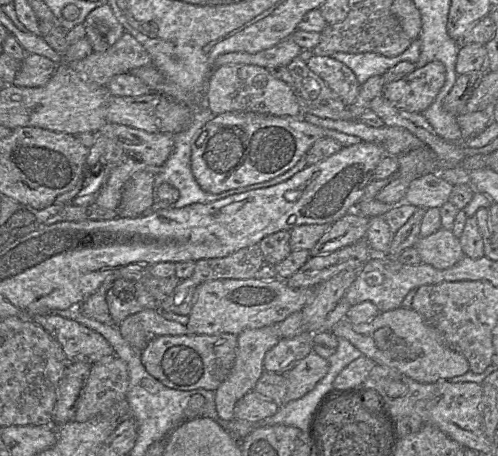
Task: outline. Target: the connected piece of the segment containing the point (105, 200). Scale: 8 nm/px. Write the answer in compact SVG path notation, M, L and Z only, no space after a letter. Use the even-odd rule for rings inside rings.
M127 155L126 158L111 171L106 184L99 192L94 204L104 209L118 210L126 182L137 172L150 171L156 175L158 169L159 168L152 168L146 163Z

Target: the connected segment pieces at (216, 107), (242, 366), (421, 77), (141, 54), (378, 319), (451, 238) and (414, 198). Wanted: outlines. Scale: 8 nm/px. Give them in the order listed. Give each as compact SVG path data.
M228 64L215 68L207 82L206 107L214 115L227 112L253 112L272 116L302 116L294 90L275 78L267 68L249 64Z
M270 325L261 328L246 329L238 335L236 358L228 377L215 391L215 405L218 416L223 420L234 419L235 404L254 387L264 373L264 357L281 339L278 325Z
M433 61L384 86L383 96L395 107L423 113L435 100L446 79L446 69Z
M124 32L106 51L93 52L68 66L92 83L107 87L115 76L151 64L151 56L144 46L131 34Z
M400 307L379 312L373 319L362 324L352 324L344 318L330 332L337 338L347 339L376 364L395 368L419 383L436 383L464 375L470 370L467 359L451 349L443 335L411 308Z
M442 227L429 236L419 237L414 248L422 263L436 269L447 269L464 256L459 239Z
M427 173L415 178L409 185L405 200L417 208L440 208L449 201L453 185L439 173Z

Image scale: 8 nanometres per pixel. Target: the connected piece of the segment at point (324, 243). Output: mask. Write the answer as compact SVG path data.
M347 213L332 223L328 231L309 251L311 257L332 253L349 246L359 240L364 240L368 230L370 217Z

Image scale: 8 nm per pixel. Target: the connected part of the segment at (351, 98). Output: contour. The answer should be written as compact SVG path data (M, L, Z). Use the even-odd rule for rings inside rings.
M312 56L308 67L333 90L346 106L352 105L359 94L360 84L353 71L331 56Z

